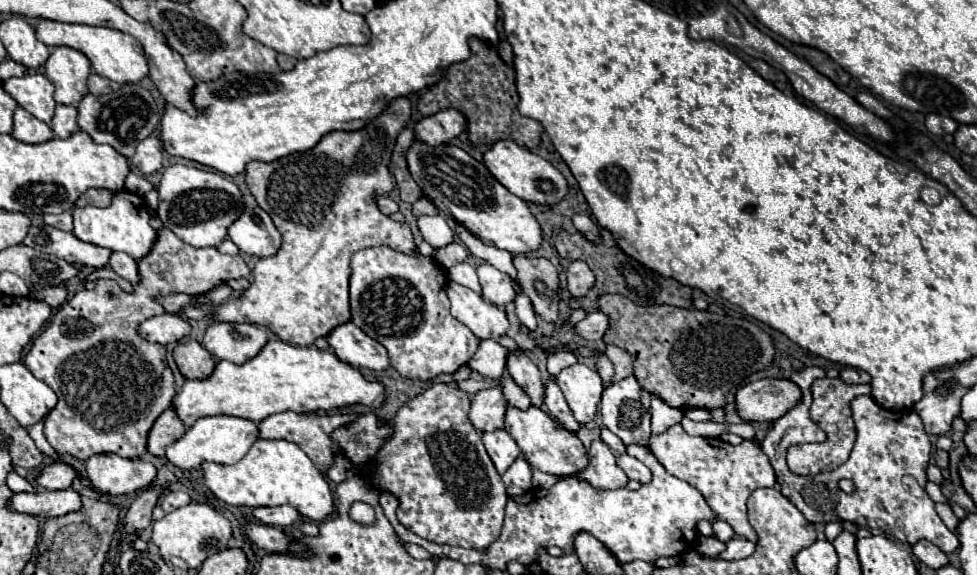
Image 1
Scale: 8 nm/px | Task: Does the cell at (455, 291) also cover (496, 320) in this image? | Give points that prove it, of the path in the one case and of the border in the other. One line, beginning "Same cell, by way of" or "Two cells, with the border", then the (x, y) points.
Same cell, by way of (475, 305)

